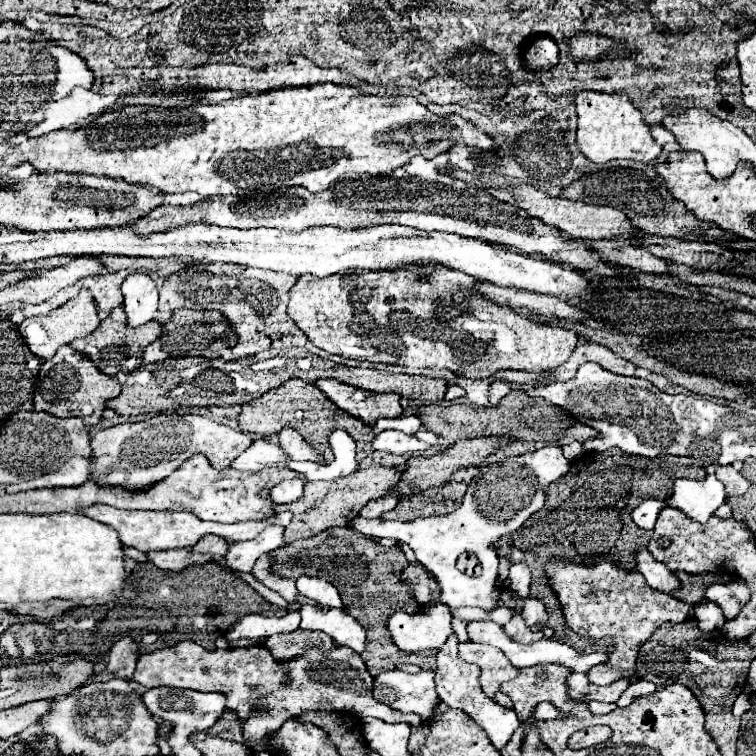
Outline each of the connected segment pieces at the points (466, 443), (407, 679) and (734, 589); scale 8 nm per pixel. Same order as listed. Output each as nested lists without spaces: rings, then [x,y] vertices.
[[[480,438],[480,440],[460,440],[460,442],[456,442],[452,448],[448,448],[446,452],[442,452],[442,454],[436,454],[436,456],[430,456],[430,458],[426,458],[426,456],[412,458],[412,460],[408,462],[406,472],[404,472],[404,480],[402,480],[396,488],[392,488],[392,490],[402,490],[404,494],[408,494],[408,488],[414,486],[414,484],[420,488],[420,492],[424,492],[424,490],[428,490],[428,488],[432,488],[432,486],[446,484],[448,478],[450,478],[456,470],[466,468],[466,466],[478,466],[480,462],[486,460],[486,456],[490,456],[494,450],[498,450],[498,448],[502,448],[502,446],[510,444],[510,442],[512,442],[512,440],[484,440],[484,438]]]
[[[404,670],[382,672],[374,678],[374,696],[402,714],[418,714],[424,726],[434,722],[434,712],[440,704],[434,690],[434,670],[420,670],[418,674]]]
[[[734,580],[728,584],[712,584],[704,594],[708,602],[714,602],[722,610],[722,616],[726,620],[732,620],[740,614],[740,610],[748,602],[748,596],[748,586],[742,580]]]

